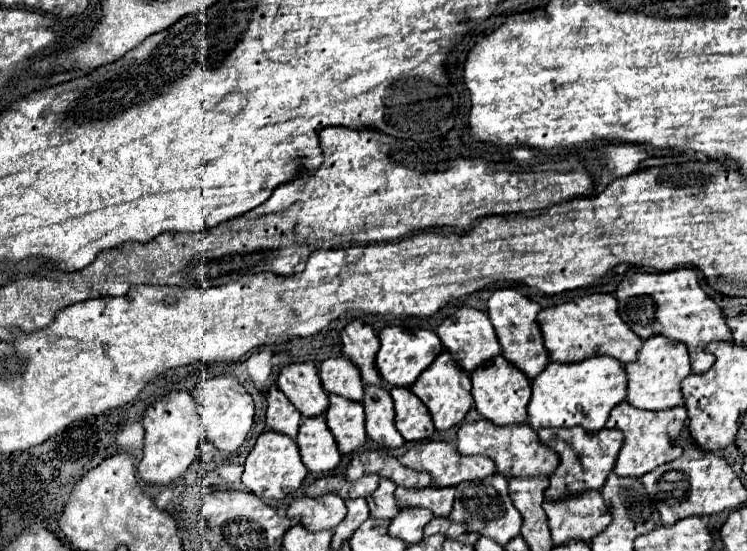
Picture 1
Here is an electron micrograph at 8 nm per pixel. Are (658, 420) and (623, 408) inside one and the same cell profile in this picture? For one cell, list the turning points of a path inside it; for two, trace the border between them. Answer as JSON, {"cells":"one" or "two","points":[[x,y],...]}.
{"cells":"one","points":[[648,428],[638,414]]}

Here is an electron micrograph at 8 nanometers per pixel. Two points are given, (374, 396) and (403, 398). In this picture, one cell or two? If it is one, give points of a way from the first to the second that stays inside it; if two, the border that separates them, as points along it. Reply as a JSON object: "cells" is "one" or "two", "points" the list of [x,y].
{"cells":"two","points":[[390,388],[395,405],[395,424],[405,441]]}

